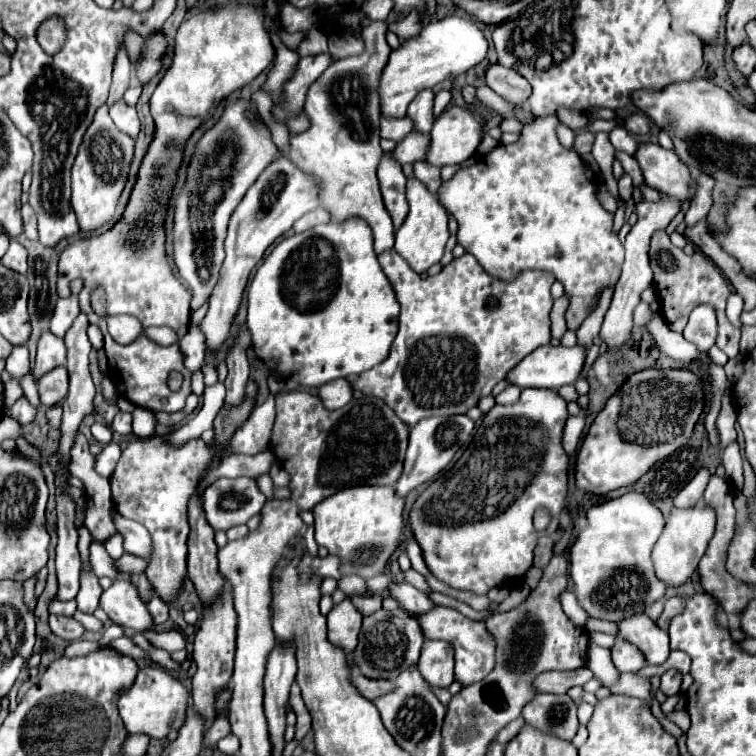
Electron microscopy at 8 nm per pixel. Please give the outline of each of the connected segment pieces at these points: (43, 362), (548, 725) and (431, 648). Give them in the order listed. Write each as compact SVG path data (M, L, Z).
M45 330L39 338L39 346L37 346L37 358L35 358L35 368L33 368L33 376L39 378L41 374L63 366L65 364L65 344L63 338L57 338L51 330Z
M567 694L533 696L533 700L523 708L523 718L537 730L543 730L563 740L571 740L579 726L577 704Z
M425 640L417 670L421 670L421 676L429 686L449 688L451 682L455 680L453 678L453 648L449 646L449 642Z

